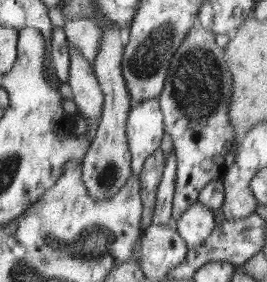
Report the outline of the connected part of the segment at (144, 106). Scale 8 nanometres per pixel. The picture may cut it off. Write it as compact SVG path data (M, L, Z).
M147 99L132 105L128 118L128 144L132 151L132 174L139 176L145 159L160 148L165 134L160 99Z

